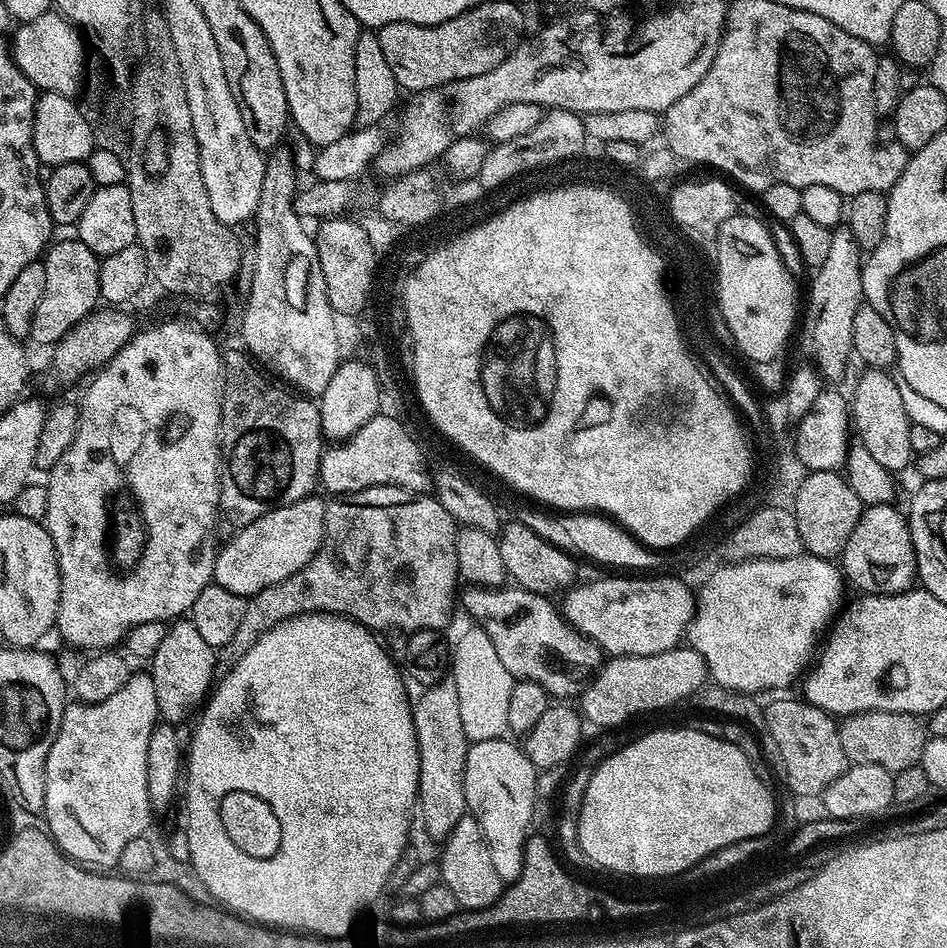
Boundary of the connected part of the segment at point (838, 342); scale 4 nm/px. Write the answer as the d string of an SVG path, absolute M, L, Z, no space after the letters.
M847 227L833 231L830 254L822 266L815 269L812 280L812 321L808 324L808 352L813 356L814 367L821 377L836 380L848 368L848 356L853 355L852 331L854 314L864 300L862 286L862 249L856 244Z

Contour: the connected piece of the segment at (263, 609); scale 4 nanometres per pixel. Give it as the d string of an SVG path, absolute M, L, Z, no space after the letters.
M376 484L373 488L367 488L361 492L352 492L349 496L341 496L331 502L333 504L329 503L324 510L324 541L320 543L320 549L314 554L314 558L310 558L310 562L306 562L306 566L302 566L302 570L298 570L298 574L290 574L290 578L286 578L274 586L266 586L266 590L247 597L246 614L242 618L241 624L238 625L237 632L230 638L230 642L226 642L226 646L218 649L218 664L221 669L233 668L242 658L242 654L246 654L246 650L250 650L250 646L254 646L254 642L258 642L258 638L262 638L262 634L266 634L266 630L278 626L278 622L286 622L290 618L305 616L311 612L337 613L345 617L351 617L371 630L401 628L404 634L421 632L427 628L444 630L444 627L447 626L448 619L452 616L452 607L455 609L458 604L458 588L456 592L456 584L458 585L460 580L458 554L456 553L458 525L450 514L446 514L446 510L437 502L435 495L402 490L398 486Z

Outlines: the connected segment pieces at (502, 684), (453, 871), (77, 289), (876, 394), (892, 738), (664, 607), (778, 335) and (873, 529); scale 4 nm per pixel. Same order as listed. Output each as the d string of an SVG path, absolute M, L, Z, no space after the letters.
M471 626L460 637L456 644L450 648L450 672L458 686L458 707L462 714L462 730L466 730L469 741L478 740L499 740L508 732L508 723L506 722L506 713L510 703L510 690L514 683L510 670L502 666L497 652L494 651L494 642L479 626Z
M471 814L464 815L458 826L450 830L450 834L442 841L442 847L444 849L440 852L440 860L438 859L440 878L450 890L450 894L454 894L457 905L464 910L489 908L500 897L506 885L494 871L494 862L490 859L486 838Z
M79 238L71 239L60 241L57 239L42 257L46 270L46 286L42 290L38 310L34 310L34 322L28 331L30 340L36 344L49 346L59 344L60 339L73 326L91 316L101 303L98 286L101 257L96 256L94 250L86 246L86 242L82 242Z
M868 368L856 380L856 389L850 392L850 420L854 425L855 439L866 451L870 458L886 466L894 474L913 463L914 453L910 446L910 426L906 414L906 406L902 403L902 394L896 385L896 376L891 371L879 368Z
M870 710L862 714L843 717L838 724L842 738L842 750L852 764L882 766L890 773L898 773L919 764L926 728L921 717L905 712Z
M628 574L610 575L614 576L604 576L601 580L590 581L589 584L577 583L575 586L567 589L566 595L563 597L563 599L565 598L564 608L562 604L562 615L564 619L567 620L580 635L584 636L587 640L593 640L596 645L600 647L601 653L607 654L612 658L617 656L649 656L650 654L662 654L666 650L677 647L677 645L685 639L688 631L688 623L692 620L692 615L696 608L696 596L694 595L693 589L691 592L682 581L675 580L672 576L658 576L662 574L653 575L653 580L631 580L633 577Z
M737 214L722 222L717 234L714 292L720 299L720 316L748 362L768 362L785 351L783 348L787 346L792 327L796 324L796 284L762 221Z
M870 504L861 511L858 526L854 526L854 534L850 534L850 542L846 542L838 560L847 583L869 596L893 596L906 592L918 580L908 521L905 513L901 509L899 512L892 504Z

